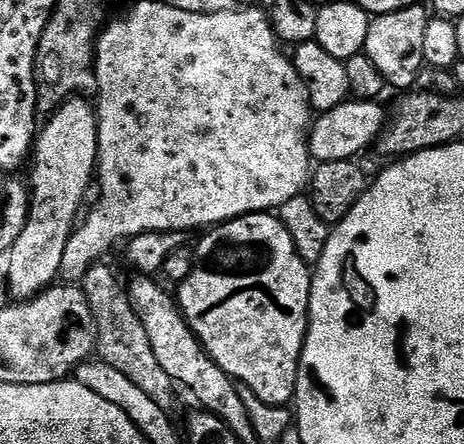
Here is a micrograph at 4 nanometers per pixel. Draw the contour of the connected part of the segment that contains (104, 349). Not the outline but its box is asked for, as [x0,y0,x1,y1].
[79,261,177,412]

